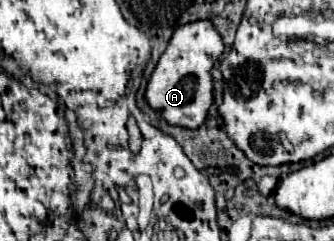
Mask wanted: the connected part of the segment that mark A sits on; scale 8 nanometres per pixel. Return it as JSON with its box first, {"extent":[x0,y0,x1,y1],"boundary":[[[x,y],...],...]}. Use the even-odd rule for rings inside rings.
{"extent":[145,20,225,128],"boundary":[[[195,20],[179,26],[173,32],[165,52],[161,54],[149,84],[145,98],[153,110],[157,110],[169,124],[199,128],[213,104],[213,76],[211,68],[223,54],[225,44],[211,20]]]}

